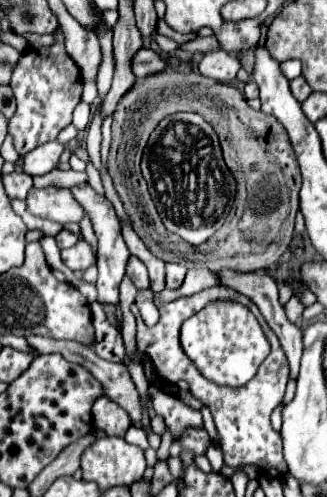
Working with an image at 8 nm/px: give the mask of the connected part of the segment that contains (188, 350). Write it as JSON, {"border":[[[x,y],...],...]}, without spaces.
{"border":[[[212,301],[202,311],[184,321],[180,329],[184,353],[194,361],[202,375],[218,385],[246,385],[270,353],[268,339],[248,307],[238,301]]]}

